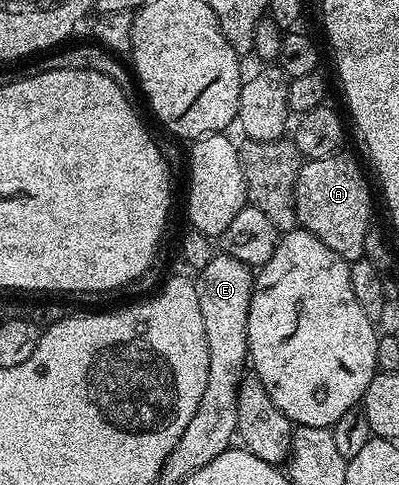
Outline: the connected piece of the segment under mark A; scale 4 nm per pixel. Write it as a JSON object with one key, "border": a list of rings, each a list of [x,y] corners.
{"border":[[[338,151],[332,157],[302,164],[295,187],[295,207],[300,228],[327,243],[331,251],[352,263],[365,256],[365,240],[372,222],[369,220],[373,217],[373,197],[356,159],[343,154]]]}

